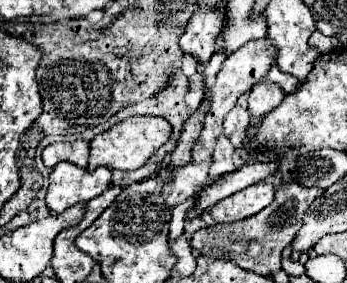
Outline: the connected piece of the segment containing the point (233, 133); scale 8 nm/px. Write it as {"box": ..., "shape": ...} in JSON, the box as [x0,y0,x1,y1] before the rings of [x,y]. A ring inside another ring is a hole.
{"box":[224,94,250,144],"shape":[[[242,94],[236,106],[224,118],[224,136],[228,136],[234,144],[238,144],[250,126],[250,112],[248,112],[248,94]]]}

